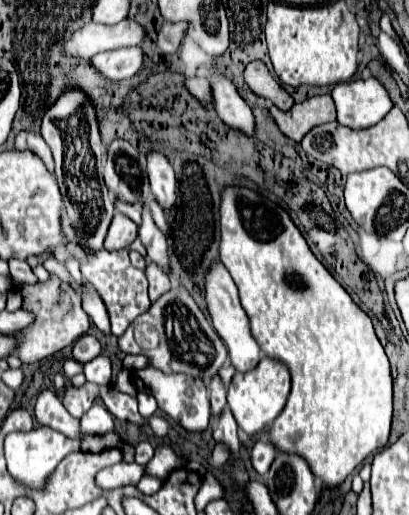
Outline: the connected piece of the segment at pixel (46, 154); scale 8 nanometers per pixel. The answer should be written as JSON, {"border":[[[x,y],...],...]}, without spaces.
{"border":[[[20,131],[18,137],[16,137],[16,149],[18,151],[32,151],[34,155],[38,155],[44,163],[46,163],[46,169],[50,173],[54,173],[54,159],[50,155],[50,147],[46,147],[46,141],[42,139],[42,135],[34,133],[34,131]]]}

